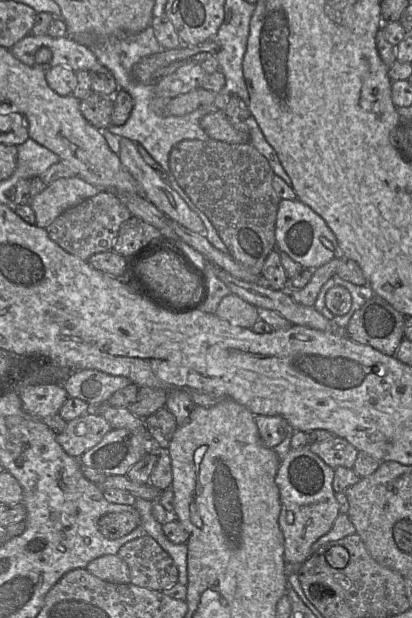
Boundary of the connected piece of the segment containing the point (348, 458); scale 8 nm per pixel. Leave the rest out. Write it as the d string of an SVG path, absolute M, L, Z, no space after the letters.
M332 437L309 444L308 448L333 469L339 466L352 468L359 452L351 443L341 437Z

